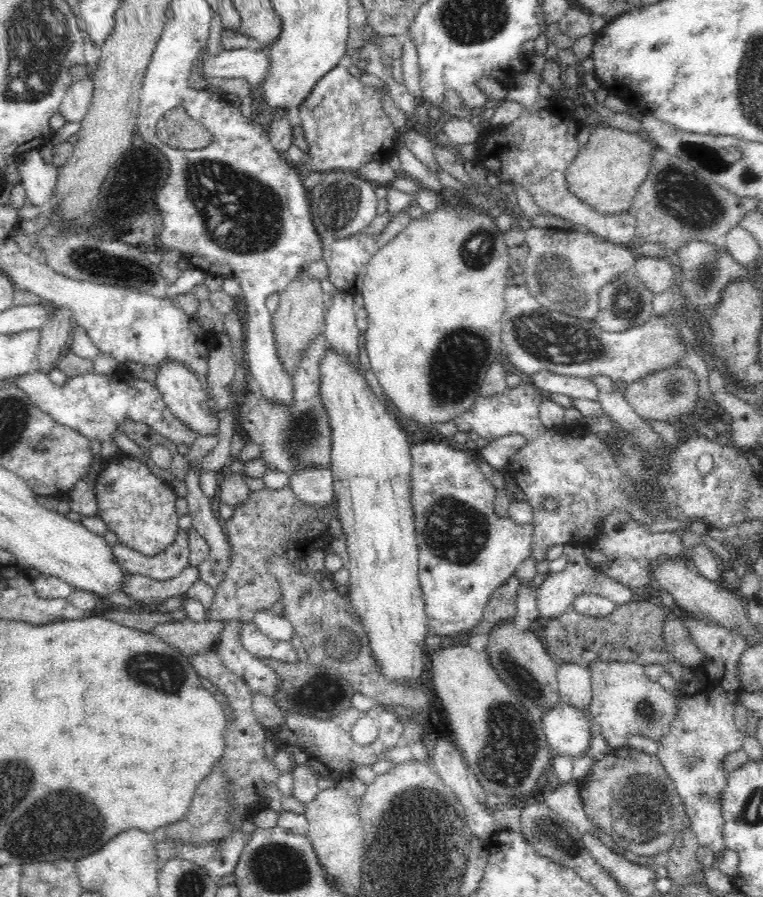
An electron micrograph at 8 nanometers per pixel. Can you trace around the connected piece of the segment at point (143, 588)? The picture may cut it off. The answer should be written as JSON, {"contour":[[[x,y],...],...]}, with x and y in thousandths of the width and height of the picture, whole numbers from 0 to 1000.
{"contour":[[[249,630],[228,644],[218,644],[215,648],[202,647],[185,640],[168,639],[161,644],[159,658],[183,671],[187,678],[204,679],[219,667],[244,661],[261,644],[260,632]]]}

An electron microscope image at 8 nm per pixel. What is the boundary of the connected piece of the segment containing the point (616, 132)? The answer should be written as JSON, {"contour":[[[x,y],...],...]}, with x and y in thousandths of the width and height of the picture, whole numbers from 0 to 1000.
{"contour":[[[786,138],[772,145],[771,154],[763,157],[758,172],[742,191],[746,213],[763,225],[771,226],[786,239],[820,236],[840,203],[853,186],[860,164],[843,148],[792,142]]]}

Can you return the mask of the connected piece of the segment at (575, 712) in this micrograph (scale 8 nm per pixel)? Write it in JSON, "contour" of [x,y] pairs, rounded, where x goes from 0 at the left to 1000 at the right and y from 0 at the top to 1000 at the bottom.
{"contour":[[[733,784],[718,789],[710,796],[708,810],[714,816],[714,823],[726,843],[733,841],[734,843],[746,843],[747,845],[756,846],[763,844],[765,836],[773,834],[773,807],[775,803],[771,800],[769,793],[761,793],[752,787]]]}

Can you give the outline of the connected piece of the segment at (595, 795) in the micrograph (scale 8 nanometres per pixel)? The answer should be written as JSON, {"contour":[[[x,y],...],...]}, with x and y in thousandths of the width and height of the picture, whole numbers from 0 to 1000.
{"contour":[[[827,833],[806,835],[797,844],[776,852],[776,856],[759,874],[758,883],[769,912],[779,915],[780,921],[792,929],[802,932],[813,945],[835,954],[855,957],[873,952],[886,931],[894,925],[904,924],[906,916],[899,907],[894,889],[887,884],[883,871],[874,864],[861,842],[848,841]]]}

